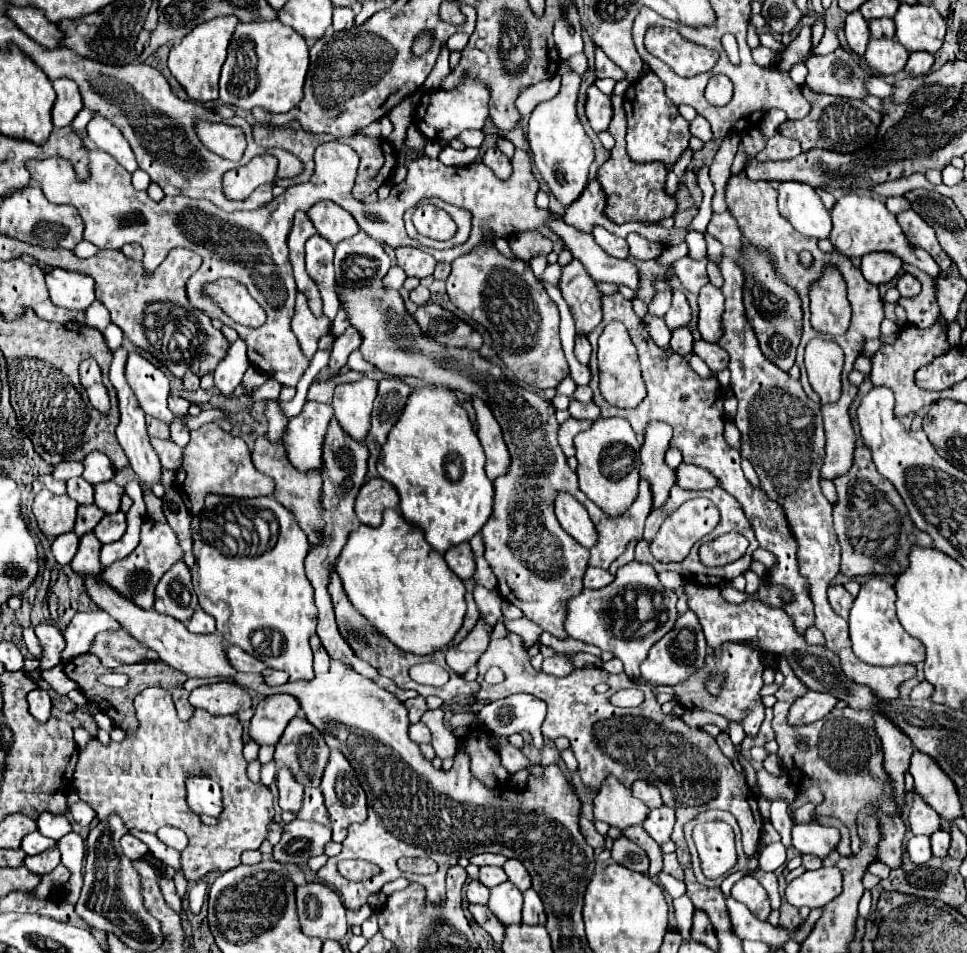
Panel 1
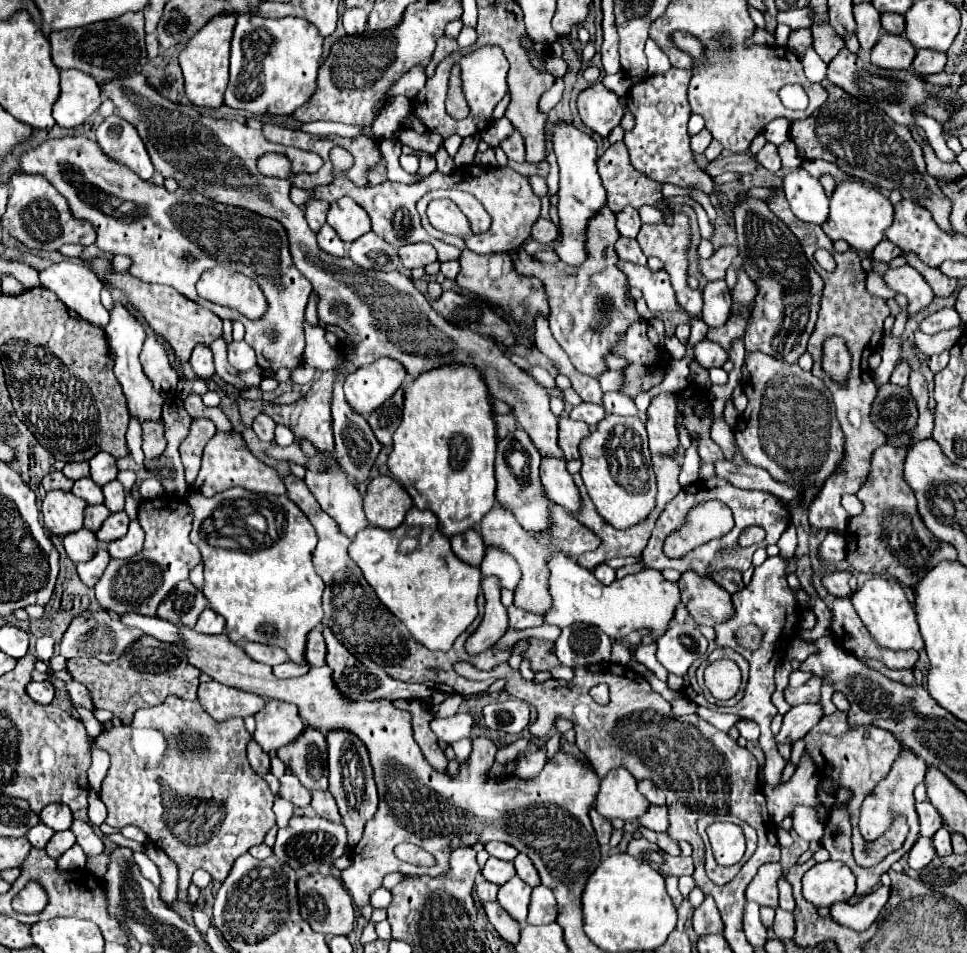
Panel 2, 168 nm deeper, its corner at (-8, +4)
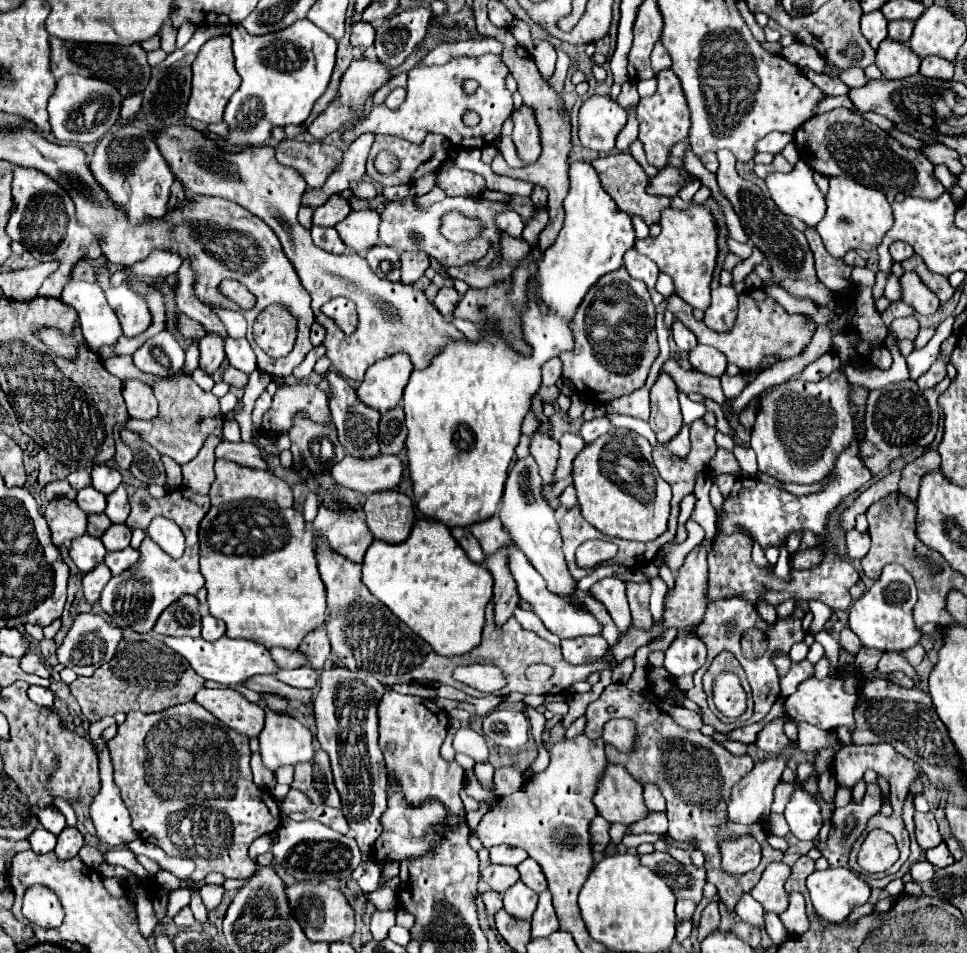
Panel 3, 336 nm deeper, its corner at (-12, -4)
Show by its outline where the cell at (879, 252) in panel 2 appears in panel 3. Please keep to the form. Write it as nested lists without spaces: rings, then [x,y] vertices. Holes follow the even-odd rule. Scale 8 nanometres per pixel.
[[[895,242],[895,244],[891,244],[889,252],[891,252],[891,258],[893,258],[893,262],[907,260],[907,258],[911,258],[911,256],[915,254],[915,252],[913,252],[913,248],[911,248],[909,244],[903,244],[903,242]]]

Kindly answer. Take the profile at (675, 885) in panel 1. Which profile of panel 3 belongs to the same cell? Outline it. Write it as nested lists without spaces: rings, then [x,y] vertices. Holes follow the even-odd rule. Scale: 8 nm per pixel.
[[[677,900],[677,906],[675,906],[677,918],[679,918],[679,920],[691,918],[693,912],[695,912],[695,908],[697,908],[697,902],[693,902],[693,900]]]

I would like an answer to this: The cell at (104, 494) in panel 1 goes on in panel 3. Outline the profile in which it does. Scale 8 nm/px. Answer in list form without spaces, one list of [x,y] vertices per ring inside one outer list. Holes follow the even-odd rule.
[[[119,486],[115,492],[107,496],[107,508],[105,514],[111,522],[125,522],[129,516],[129,496],[125,486]]]

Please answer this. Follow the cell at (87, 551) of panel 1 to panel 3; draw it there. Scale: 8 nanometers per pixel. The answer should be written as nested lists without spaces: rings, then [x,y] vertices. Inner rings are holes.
[[[99,564],[97,568],[93,568],[91,572],[83,574],[83,592],[85,592],[85,598],[87,602],[97,602],[99,596],[101,596],[101,590],[103,586],[109,582],[111,578],[111,570],[105,566],[105,564]]]

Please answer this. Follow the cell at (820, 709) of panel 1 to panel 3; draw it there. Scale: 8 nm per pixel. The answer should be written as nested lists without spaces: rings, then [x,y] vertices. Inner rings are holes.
[[[793,742],[791,746],[785,746],[777,756],[771,756],[767,760],[763,760],[761,764],[757,762],[753,766],[753,770],[739,782],[735,784],[733,788],[733,796],[731,796],[731,804],[727,808],[727,814],[729,814],[729,820],[733,822],[741,822],[741,824],[753,824],[753,822],[763,822],[769,818],[769,808],[771,808],[771,802],[773,802],[773,790],[775,786],[779,784],[781,780],[781,772],[785,770],[791,754],[797,750],[797,742]]]

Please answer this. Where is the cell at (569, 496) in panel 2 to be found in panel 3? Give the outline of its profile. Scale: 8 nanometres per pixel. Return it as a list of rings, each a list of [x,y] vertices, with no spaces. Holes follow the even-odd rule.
[[[539,432],[533,434],[531,438],[531,456],[535,458],[535,462],[539,464],[539,472],[543,478],[543,484],[555,484],[555,468],[557,468],[557,458],[559,458],[559,444],[549,438],[543,436]]]

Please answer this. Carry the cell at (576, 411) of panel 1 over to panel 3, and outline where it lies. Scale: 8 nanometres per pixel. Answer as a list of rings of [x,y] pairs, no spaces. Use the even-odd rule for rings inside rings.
[[[593,418],[593,420],[585,420],[585,422],[583,422],[579,434],[581,434],[581,438],[589,444],[589,442],[597,440],[599,436],[603,436],[609,428],[611,428],[611,424],[609,424],[607,418]]]

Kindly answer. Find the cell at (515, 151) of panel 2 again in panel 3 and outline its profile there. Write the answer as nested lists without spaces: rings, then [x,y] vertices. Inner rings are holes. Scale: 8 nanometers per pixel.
[[[521,106],[519,110],[513,112],[513,144],[517,148],[517,156],[525,164],[533,164],[539,158],[541,144],[539,144],[539,130],[535,128],[535,118],[531,116],[531,108]]]

